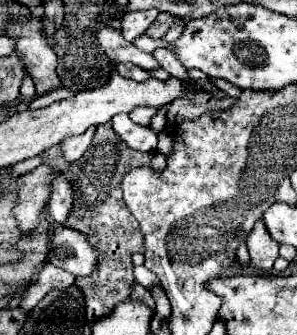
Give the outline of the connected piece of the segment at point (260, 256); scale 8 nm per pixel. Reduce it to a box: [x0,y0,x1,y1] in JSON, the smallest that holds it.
[247,221,279,272]

